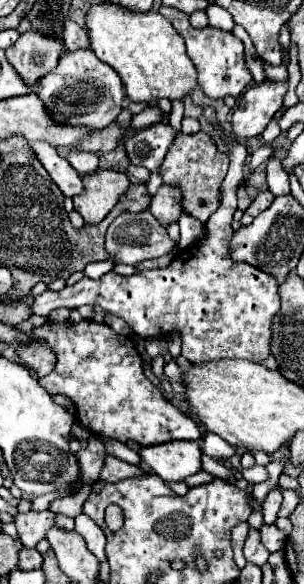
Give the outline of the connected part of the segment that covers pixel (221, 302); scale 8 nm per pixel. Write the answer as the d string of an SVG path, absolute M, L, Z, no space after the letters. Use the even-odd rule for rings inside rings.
M222 133L222 139L226 141L230 149L230 169L226 179L222 181L220 193L222 203L216 213L212 213L210 221L206 223L206 235L196 243L196 247L188 247L186 251L180 251L174 261L164 269L152 269L152 271L138 271L130 277L118 275L114 271L108 271L98 281L92 279L80 279L72 287L64 287L62 291L44 291L42 295L34 297L34 303L30 305L32 313L48 317L50 311L58 307L66 309L78 309L82 305L94 305L98 303L104 311L110 311L118 317L122 317L136 335L144 339L160 337L162 333L178 333L182 339L182 357L188 359L192 365L198 363L210 363L218 359L246 359L252 363L264 363L272 351L272 317L280 309L280 295L278 295L278 281L274 277L268 277L268 273L260 273L260 269L230 259L230 239L232 239L232 217L236 211L236 189L238 183L244 179L244 163L246 163L246 147L242 143L232 141Z

